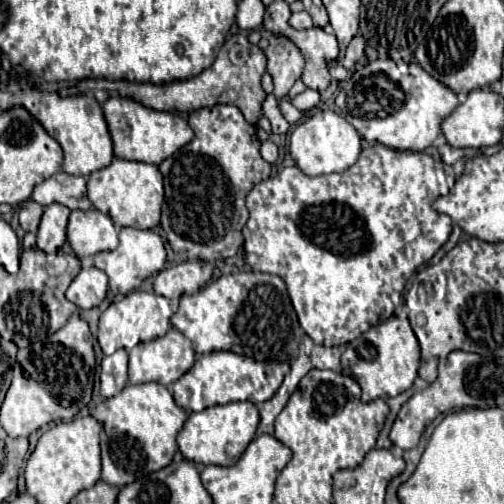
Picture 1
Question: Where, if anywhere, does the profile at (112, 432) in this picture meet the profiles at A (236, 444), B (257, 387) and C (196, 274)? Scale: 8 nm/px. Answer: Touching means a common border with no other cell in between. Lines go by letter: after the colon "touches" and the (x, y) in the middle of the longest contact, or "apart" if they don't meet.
A: touches (179, 433)
B: touches (175, 401)
C: apart

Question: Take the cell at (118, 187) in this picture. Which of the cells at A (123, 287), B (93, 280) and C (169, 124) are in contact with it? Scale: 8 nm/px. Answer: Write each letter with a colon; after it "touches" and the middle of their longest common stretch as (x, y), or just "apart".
A: touches (137, 228)
B: apart
C: touches (137, 160)

